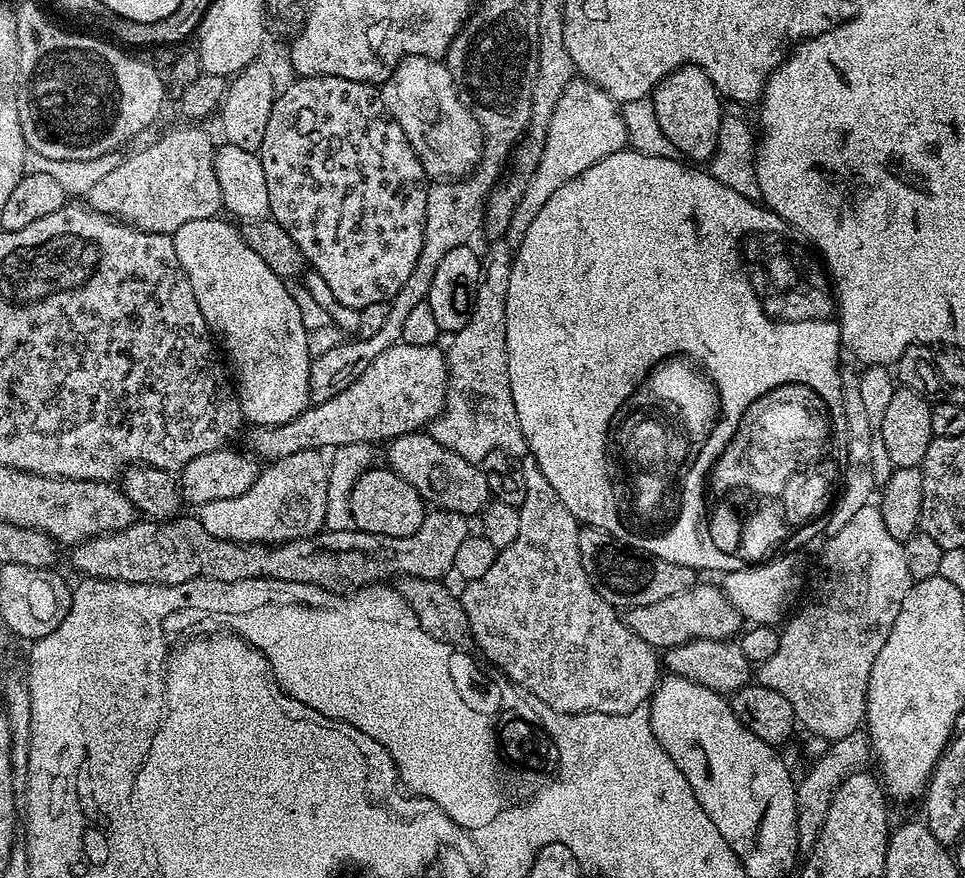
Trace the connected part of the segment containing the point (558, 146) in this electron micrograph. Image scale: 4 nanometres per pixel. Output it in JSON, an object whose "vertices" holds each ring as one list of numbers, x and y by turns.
{"vertices":[[574,78,569,82,554,108,554,114,548,120,542,154,529,173,530,178,523,190,520,190,514,214,510,218,510,226,503,235,504,242,513,250,520,248,523,239,526,238,526,232,547,199,559,187,582,174,583,170,588,170,595,162,614,152,623,151,627,141,628,131,623,111,616,101,588,80]]}

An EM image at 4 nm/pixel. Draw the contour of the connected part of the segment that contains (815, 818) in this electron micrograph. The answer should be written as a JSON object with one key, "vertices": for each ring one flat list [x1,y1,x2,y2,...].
{"vertices":[[858,731,841,740,831,741,828,749,811,761,812,769,804,777,799,777,796,785,796,825,801,853,811,852,814,842,818,842,818,834,826,822,826,810,830,810,830,802,840,783,850,773,861,771,867,760,870,760,868,737,863,731]]}

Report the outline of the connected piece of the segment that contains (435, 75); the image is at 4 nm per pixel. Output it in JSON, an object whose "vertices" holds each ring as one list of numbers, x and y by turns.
{"vertices":[[408,56,402,61,400,65,394,70,394,74,390,74,390,78,384,81,382,85,382,95,384,97,384,105,388,107,388,112,391,114,393,120,398,122,398,126,402,126,402,130,406,134,406,138,410,142,412,149,418,154,418,158,424,167,425,177,431,178,433,181,439,182,441,180,458,180,467,177,472,169,480,162,480,155,484,153,484,135,478,126,478,122,474,118,471,108,468,108,456,95,456,87,454,86,454,78,450,74,447,63,440,60,431,60,425,56]]}

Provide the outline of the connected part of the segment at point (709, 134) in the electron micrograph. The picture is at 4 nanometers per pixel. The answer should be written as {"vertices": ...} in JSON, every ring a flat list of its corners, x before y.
{"vertices":[[683,64,660,81,650,99,654,114,658,114,658,126,662,126,662,134,666,134,666,138,670,138,674,146,678,146,680,156,692,162,711,161,716,152,716,139,722,119,722,97,706,70,696,64]]}

